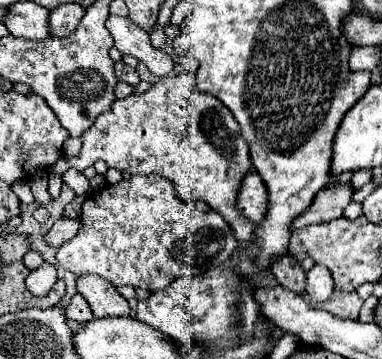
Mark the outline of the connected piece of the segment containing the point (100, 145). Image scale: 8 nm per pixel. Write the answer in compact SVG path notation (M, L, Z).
M181 72L161 78L149 92L117 100L105 116L95 120L81 140L83 148L79 156L59 158L49 168L49 174L63 176L67 170L83 172L97 160L121 172L129 170L129 174L157 174L171 180L183 200L203 200L213 206L233 224L239 242L245 244L249 240L253 222L245 220L235 208L239 182L253 170L249 148L241 138L233 114L217 98L199 92L193 74Z

